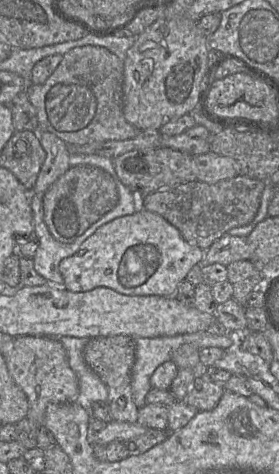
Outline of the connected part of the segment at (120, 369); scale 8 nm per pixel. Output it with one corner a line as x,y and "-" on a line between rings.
121,335
91,338
83,350
86,364
108,388
107,403
113,421
135,423
138,420
139,408
133,401
131,391
131,370
136,354
134,339

